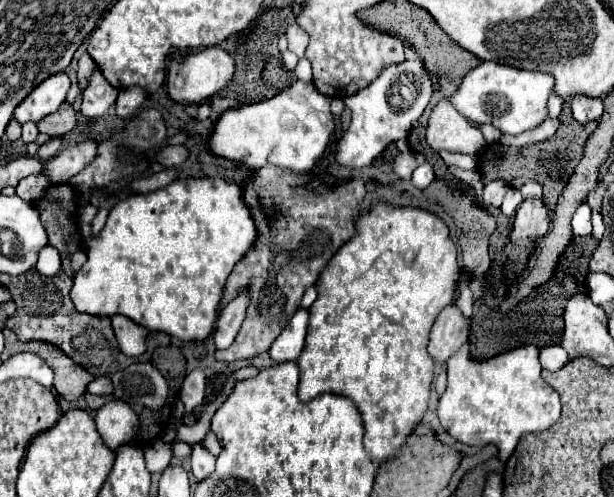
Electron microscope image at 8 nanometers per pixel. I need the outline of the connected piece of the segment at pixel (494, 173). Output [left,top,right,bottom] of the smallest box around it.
[479,102,597,210]

